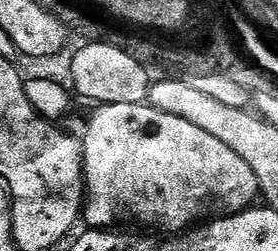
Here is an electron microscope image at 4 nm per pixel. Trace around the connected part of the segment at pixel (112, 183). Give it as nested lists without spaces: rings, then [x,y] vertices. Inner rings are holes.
[[[109,104],[99,106],[96,114],[87,122],[87,135],[82,135],[83,143],[83,172],[85,175],[85,201],[83,204],[82,221],[91,228],[111,228],[114,222],[140,222],[143,226],[152,226],[155,230],[171,230],[167,232],[183,232],[212,216],[226,216],[237,214],[252,205],[254,198],[260,197],[257,176],[253,176],[253,168],[229,148],[229,144],[221,144],[209,132],[201,132],[197,124],[189,124],[189,120],[181,120],[177,116],[169,116],[161,112],[157,107],[150,104]]]

